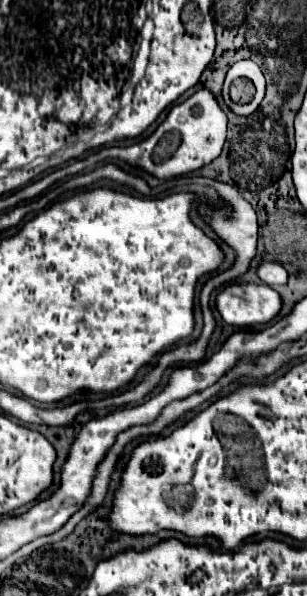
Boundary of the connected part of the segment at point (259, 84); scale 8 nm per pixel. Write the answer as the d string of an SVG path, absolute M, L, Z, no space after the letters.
M250 59L238 61L234 67L230 67L230 71L228 71L228 75L226 75L226 81L224 81L224 87L228 89L230 83L232 83L234 79L238 79L238 77L250 79L250 81L254 83L254 87L256 87L256 93L258 93L258 89L262 91L262 87L266 87L266 83L264 83L264 73L262 73L260 67Z

